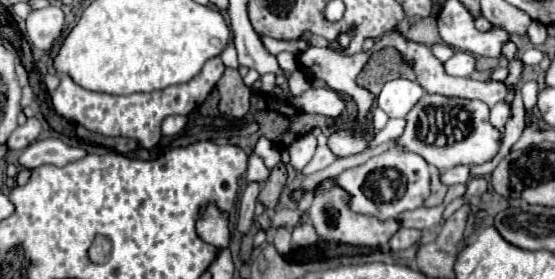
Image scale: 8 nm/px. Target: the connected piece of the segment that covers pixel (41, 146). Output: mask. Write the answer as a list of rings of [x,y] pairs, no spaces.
[[[50,137],[50,139],[42,139],[42,141],[36,141],[30,147],[26,147],[18,161],[20,161],[20,167],[26,167],[26,169],[36,169],[46,163],[62,167],[62,165],[82,159],[84,155],[86,155],[84,149],[68,147],[60,139]]]

